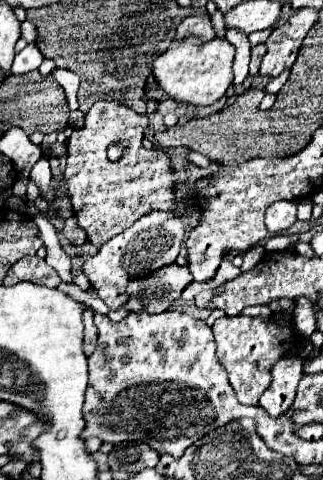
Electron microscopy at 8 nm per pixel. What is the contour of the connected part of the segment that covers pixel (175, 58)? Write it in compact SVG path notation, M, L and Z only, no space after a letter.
M185 37L181 41L173 41L169 49L155 59L153 75L171 99L191 105L213 105L233 83L233 57L235 47L225 37L215 37L205 43L197 37Z

